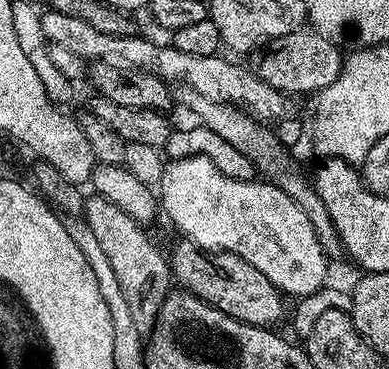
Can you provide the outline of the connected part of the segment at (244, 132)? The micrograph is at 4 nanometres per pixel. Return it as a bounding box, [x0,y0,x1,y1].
[181,88,343,259]

